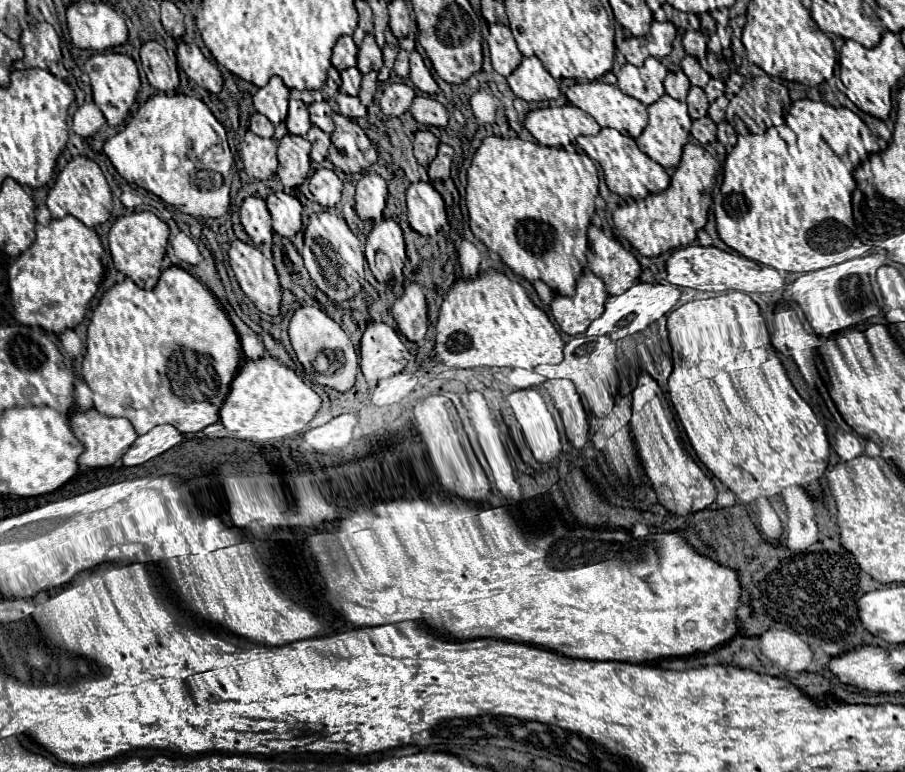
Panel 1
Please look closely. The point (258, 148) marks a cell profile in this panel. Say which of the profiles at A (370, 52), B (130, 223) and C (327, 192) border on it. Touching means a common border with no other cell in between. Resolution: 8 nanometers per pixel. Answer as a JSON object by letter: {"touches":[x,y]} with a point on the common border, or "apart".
{"A":"apart","B":"apart","C":"apart"}

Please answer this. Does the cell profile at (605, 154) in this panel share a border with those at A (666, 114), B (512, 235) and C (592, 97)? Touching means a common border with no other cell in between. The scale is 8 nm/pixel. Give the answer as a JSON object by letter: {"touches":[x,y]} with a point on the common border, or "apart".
{"A":{"touches":[650,157]},"B":{"touches":[587,155]},"C":{"touches":[619,132]}}

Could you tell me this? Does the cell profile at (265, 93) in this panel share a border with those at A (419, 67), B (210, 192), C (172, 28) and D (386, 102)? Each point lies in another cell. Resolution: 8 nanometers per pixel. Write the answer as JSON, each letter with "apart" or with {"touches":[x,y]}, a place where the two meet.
{"A":"apart","B":"apart","C":"apart","D":"apart"}

